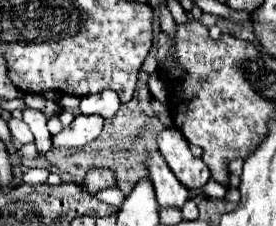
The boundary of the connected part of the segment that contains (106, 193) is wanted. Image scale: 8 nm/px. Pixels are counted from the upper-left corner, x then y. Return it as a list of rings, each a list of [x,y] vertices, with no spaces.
[[[113,187],[113,189],[103,189],[103,191],[99,191],[97,197],[99,197],[101,201],[113,205],[113,207],[119,207],[119,205],[123,203],[123,197],[125,197],[125,195],[123,195],[117,187]]]

